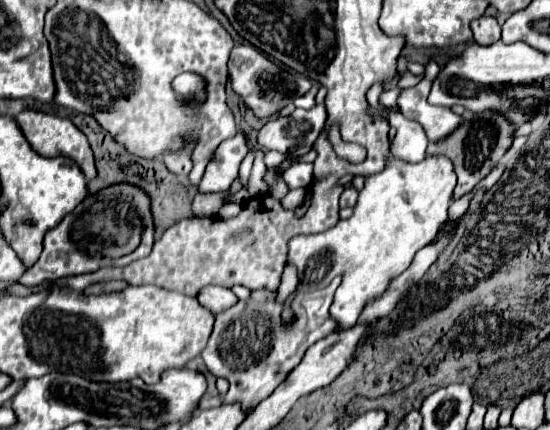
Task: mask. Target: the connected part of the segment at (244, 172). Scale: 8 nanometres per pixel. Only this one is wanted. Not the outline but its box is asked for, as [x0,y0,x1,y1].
[239,152,254,189]

